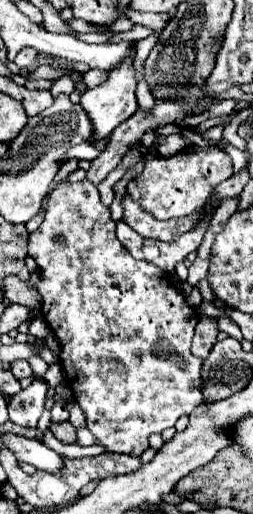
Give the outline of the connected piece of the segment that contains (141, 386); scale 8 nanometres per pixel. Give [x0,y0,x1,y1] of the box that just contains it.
[29,180,207,456]

